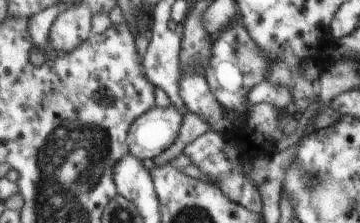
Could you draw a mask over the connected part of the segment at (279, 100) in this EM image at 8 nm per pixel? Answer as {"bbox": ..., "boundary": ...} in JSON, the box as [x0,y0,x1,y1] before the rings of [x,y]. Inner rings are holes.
{"bbox":[247,79,298,119],"boundary":[[[264,79],[253,85],[247,93],[247,109],[255,103],[266,102],[272,107],[279,108],[282,112],[288,111],[294,119],[297,119],[298,113],[294,113],[293,97],[286,86],[276,85]]]}

